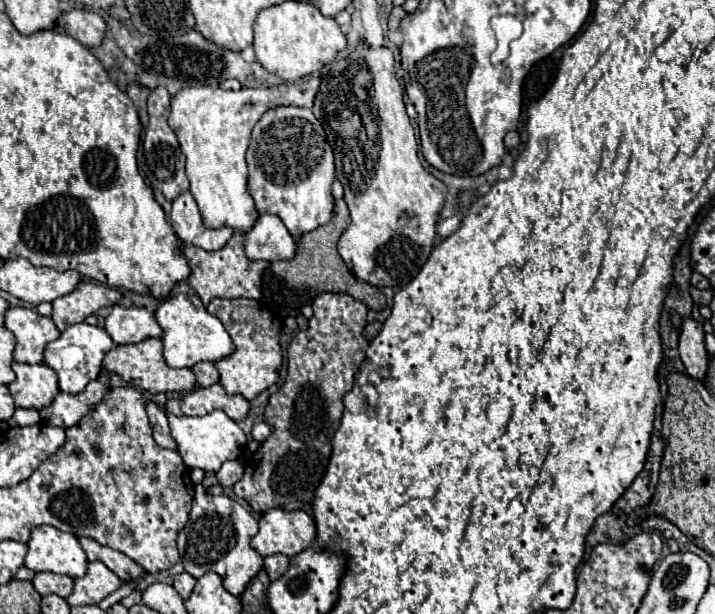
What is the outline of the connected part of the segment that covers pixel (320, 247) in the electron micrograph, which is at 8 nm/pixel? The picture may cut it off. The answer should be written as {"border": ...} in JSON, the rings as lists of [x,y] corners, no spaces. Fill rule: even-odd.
{"border":[[[343,198],[335,201],[331,220],[327,225],[321,225],[313,229],[311,233],[305,233],[299,243],[295,257],[289,261],[273,261],[269,263],[267,271],[263,273],[263,295],[273,299],[279,305],[285,305],[287,301],[293,301],[297,295],[305,295],[307,291],[317,293],[349,293],[353,299],[365,303],[369,309],[383,311],[385,309],[385,295],[379,287],[371,287],[365,281],[359,281],[343,263],[341,255],[337,253],[337,239],[345,231],[351,219],[346,202]],[[339,213],[339,215],[337,215]]]}

